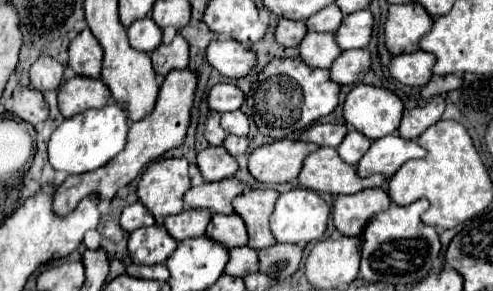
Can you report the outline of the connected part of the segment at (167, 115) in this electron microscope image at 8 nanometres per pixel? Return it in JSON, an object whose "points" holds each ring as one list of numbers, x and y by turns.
{"points":[[189,67,173,69,173,73,169,73,165,77,163,85,159,87,159,95,157,95,153,111,149,115,145,115,143,119,139,119,137,123,133,123,123,153,119,153,119,157,115,157,115,161,109,161,107,165,103,165,103,169,97,169,95,173,83,173,83,177,67,177,57,187,55,199,53,199,55,213,59,213,59,215,71,213,77,207,77,203,83,197,87,197,89,193,97,193,99,199,111,199,117,193,117,189,129,185,141,173,143,167,157,161,169,149,181,147,187,137,189,123,191,123,191,109,193,109,193,99,195,99,195,91,197,91,197,81,199,81,197,71,193,71]]}

